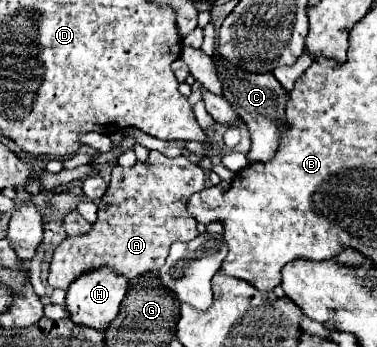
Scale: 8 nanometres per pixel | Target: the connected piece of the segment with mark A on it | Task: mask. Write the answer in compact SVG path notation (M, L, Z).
M150 151L148 159L138 161L134 167L114 165L108 191L98 203L98 221L88 233L66 237L54 249L48 283L68 289L78 275L98 267L110 267L128 279L158 271L174 241L190 241L198 235L198 223L186 211L186 203L190 195L206 187L204 183L204 169L190 163L184 155L170 159L158 151Z

